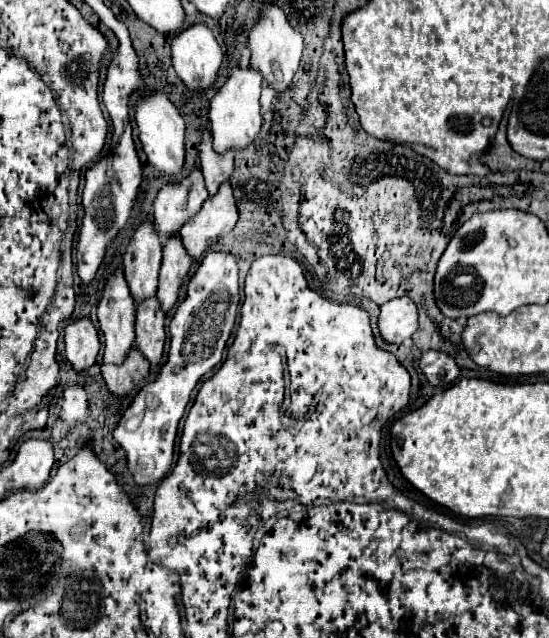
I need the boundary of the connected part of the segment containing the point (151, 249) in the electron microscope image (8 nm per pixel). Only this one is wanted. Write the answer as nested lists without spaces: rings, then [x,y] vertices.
[[[143,221],[129,239],[127,251],[123,255],[125,277],[135,301],[155,295],[161,249],[161,237],[153,221]]]

